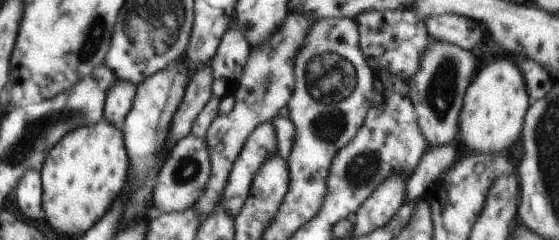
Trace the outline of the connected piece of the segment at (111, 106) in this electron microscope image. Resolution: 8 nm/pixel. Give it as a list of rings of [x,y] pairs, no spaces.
[[[118,78],[118,82],[108,90],[104,104],[104,117],[107,122],[118,129],[122,128],[123,121],[135,102],[137,91],[138,85]]]

